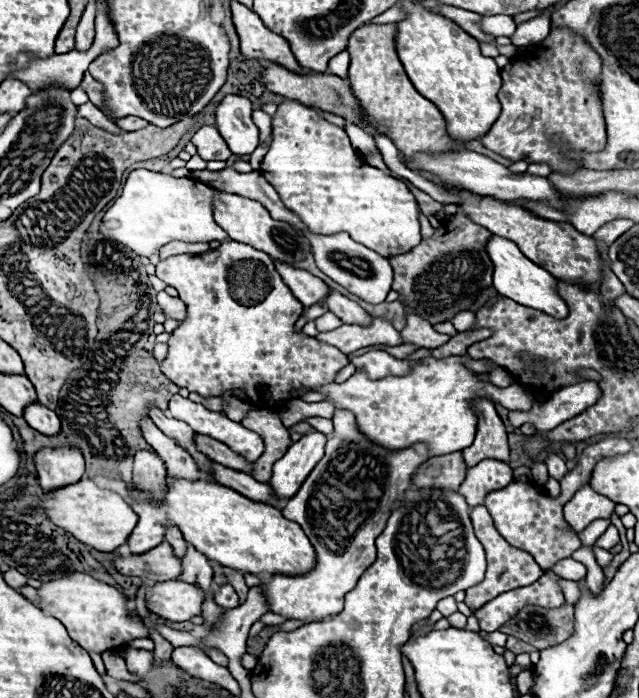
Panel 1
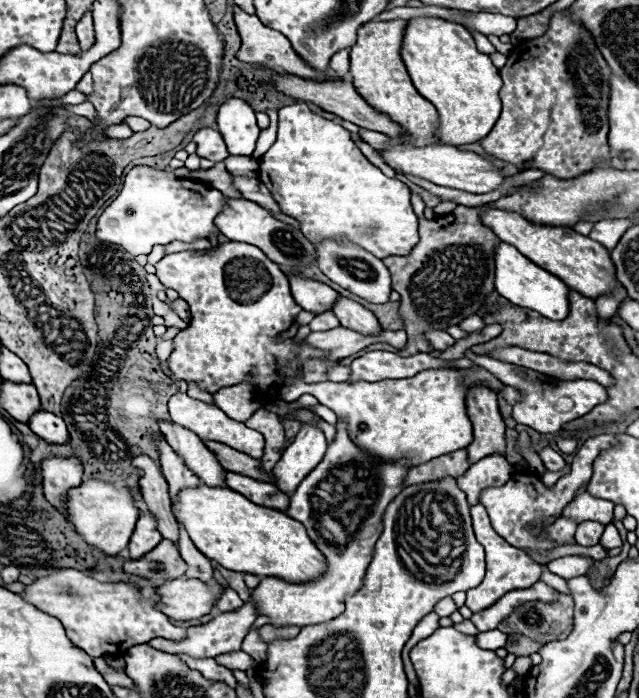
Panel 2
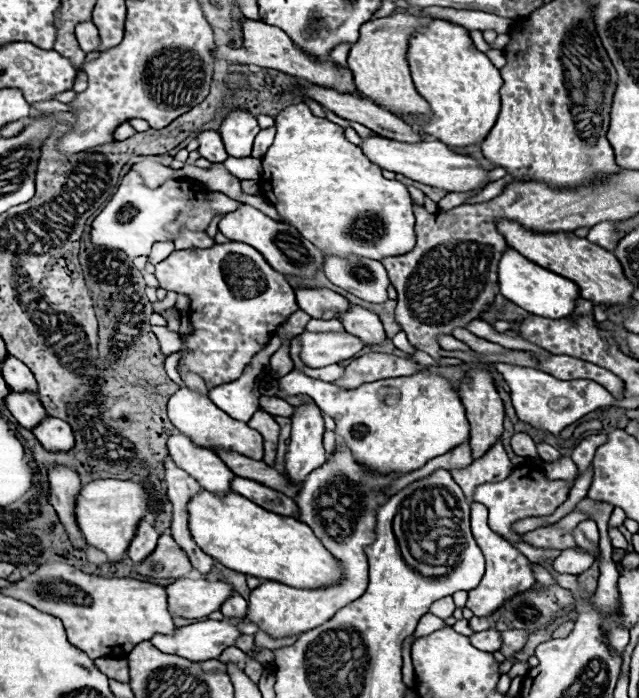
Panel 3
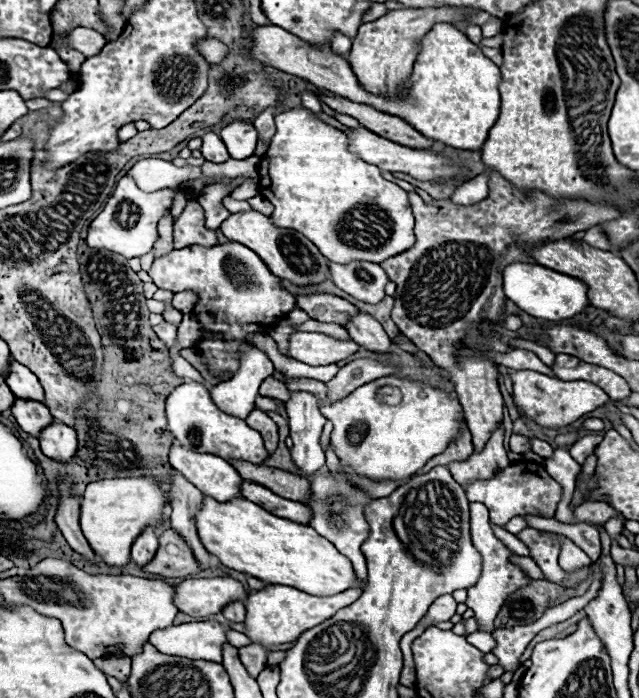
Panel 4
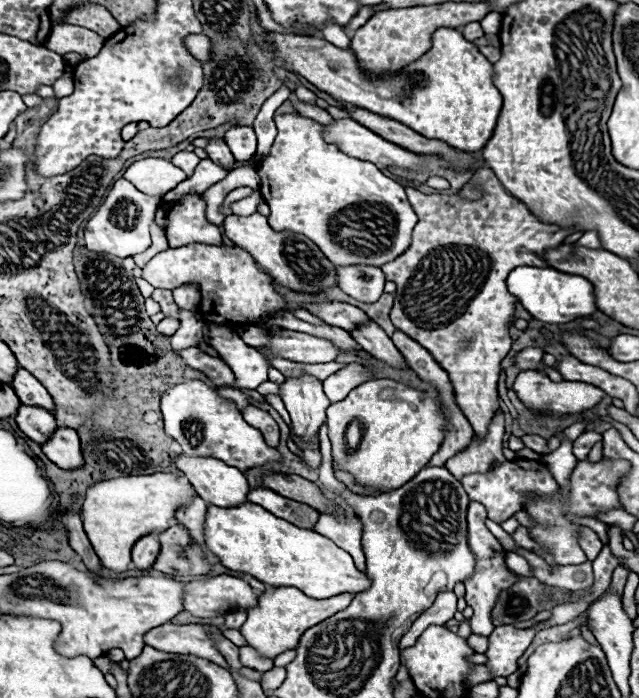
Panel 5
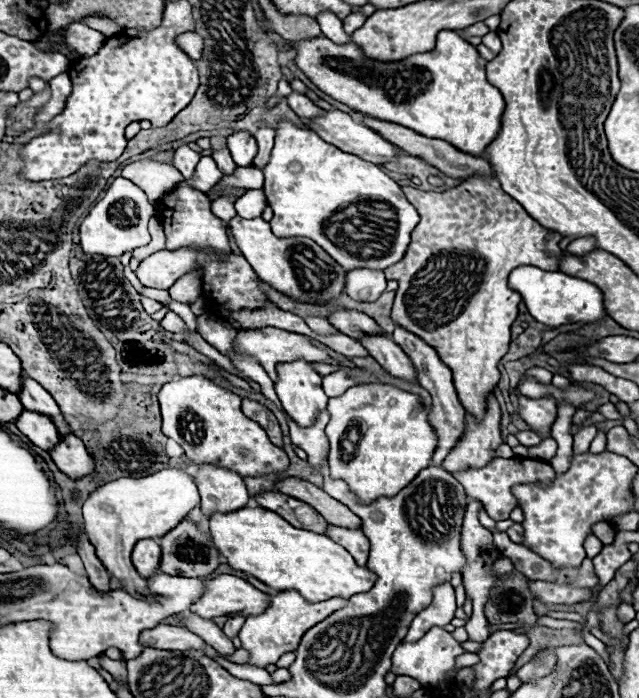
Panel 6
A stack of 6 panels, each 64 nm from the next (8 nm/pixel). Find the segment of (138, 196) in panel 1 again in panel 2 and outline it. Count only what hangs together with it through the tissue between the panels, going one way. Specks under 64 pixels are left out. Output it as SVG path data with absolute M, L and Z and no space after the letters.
M136 166L126 174L120 194L98 218L96 236L100 242L122 246L132 256L150 254L156 244L170 244L172 240L190 242L192 238L210 238L212 234L220 236L220 230L214 226L214 218L225 205L224 195L216 189L208 189L204 182Z

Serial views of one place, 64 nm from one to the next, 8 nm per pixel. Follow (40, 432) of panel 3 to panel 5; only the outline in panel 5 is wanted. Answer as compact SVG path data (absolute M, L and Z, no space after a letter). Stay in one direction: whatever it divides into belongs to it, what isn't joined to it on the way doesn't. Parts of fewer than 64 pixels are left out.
M56 428L50 434L48 442L42 444L42 452L64 470L80 468L84 462L78 434L72 428Z

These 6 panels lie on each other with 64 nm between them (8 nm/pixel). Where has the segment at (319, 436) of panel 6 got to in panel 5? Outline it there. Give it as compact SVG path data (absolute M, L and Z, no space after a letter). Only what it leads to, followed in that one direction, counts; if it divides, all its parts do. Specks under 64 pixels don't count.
M268 395L265 398L266 401L280 414L285 423L292 428L289 413L287 412L282 399L277 395Z

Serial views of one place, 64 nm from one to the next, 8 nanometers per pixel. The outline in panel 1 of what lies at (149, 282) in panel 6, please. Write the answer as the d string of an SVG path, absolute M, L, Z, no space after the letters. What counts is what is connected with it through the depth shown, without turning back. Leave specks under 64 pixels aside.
M224 242L220 244L220 248L216 250L210 250L210 252L204 252L204 256L198 256L198 254L180 254L180 256L172 256L168 260L162 260L156 264L156 276L160 280L164 280L168 286L174 286L180 294L180 300L188 306L188 316L180 322L180 326L172 332L170 340L168 340L168 356L162 360L162 372L180 388L188 388L188 392L196 392L204 398L212 398L212 396L222 396L224 392L228 390L240 390L248 396L248 400L252 404L256 404L258 408L262 406L264 410L282 410L290 400L294 398L302 398L306 392L312 392L316 390L316 386L324 386L328 382L334 382L336 374L348 364L348 356L346 354L340 354L340 350L328 346L328 344L322 344L320 340L316 340L314 336L306 336L302 330L296 330L296 320L300 318L304 306L294 298L294 294L290 292L290 288L282 282L280 274L276 272L274 268L274 262L268 254L264 254L262 250L254 250L252 246L248 244L242 244L242 242Z

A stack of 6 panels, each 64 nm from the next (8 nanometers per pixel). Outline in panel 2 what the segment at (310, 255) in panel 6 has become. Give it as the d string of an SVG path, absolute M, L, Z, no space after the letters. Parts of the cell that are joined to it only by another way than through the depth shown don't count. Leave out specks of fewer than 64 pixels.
M224 196L224 200L226 200L226 206L216 216L214 224L228 240L258 246L272 262L282 266L280 270L284 270L284 272L286 270L300 272L310 262L316 262L316 248L312 242L308 242L308 238L304 238L304 234L300 230L296 230L294 226L290 226L286 222L276 220L268 210L264 210L256 202L250 202L244 198L228 198L228 196Z

